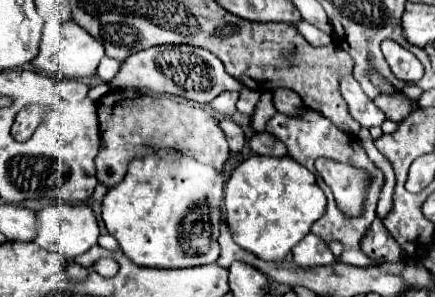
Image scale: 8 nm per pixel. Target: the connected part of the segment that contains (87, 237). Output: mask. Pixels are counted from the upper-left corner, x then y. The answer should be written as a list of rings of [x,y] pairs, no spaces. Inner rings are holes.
[[[52,203],[38,211],[38,235],[34,243],[38,243],[46,251],[56,251],[60,255],[66,255],[66,259],[74,259],[96,245],[98,235],[98,221],[88,205]]]

